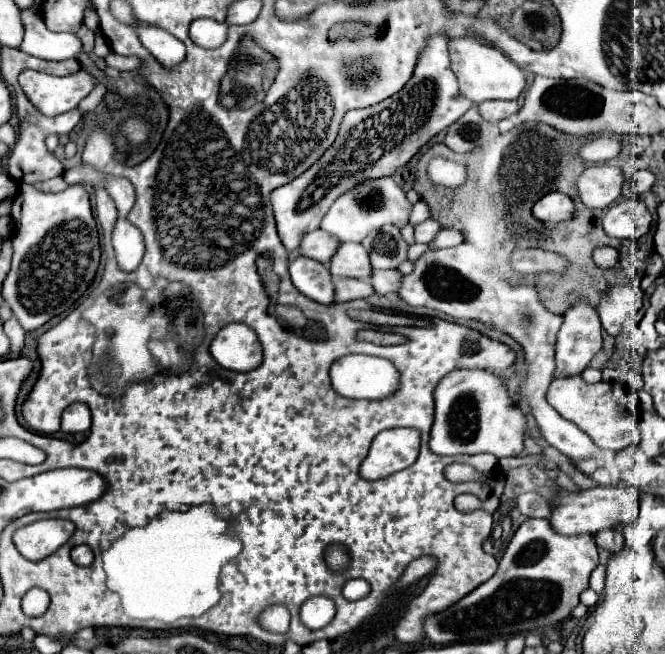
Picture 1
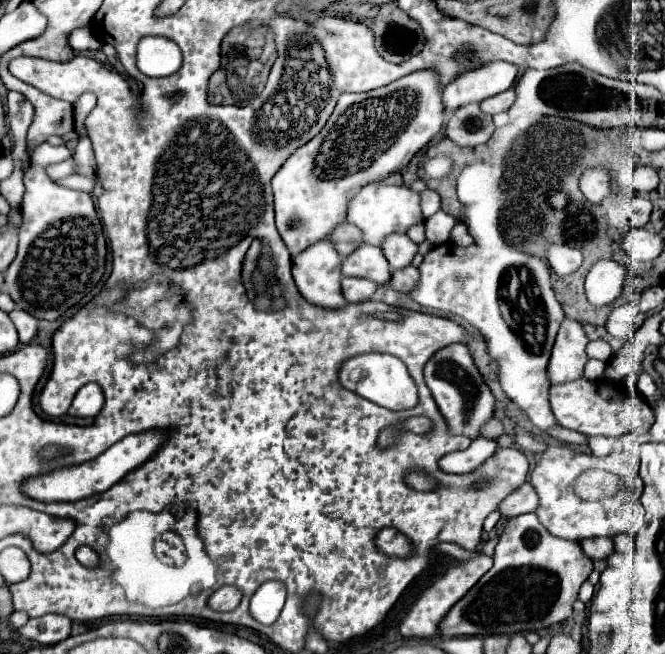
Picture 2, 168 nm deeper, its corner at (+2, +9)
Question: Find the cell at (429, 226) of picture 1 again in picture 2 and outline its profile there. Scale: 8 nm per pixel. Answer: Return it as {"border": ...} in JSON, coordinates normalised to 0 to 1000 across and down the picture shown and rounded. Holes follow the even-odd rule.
{"border":[[[659,321],[653,330],[647,330],[647,333],[638,336],[638,346],[641,346],[641,367],[650,370],[653,376],[674,370],[677,352],[680,352],[683,343],[686,343],[686,336],[683,336],[677,327]]]}

